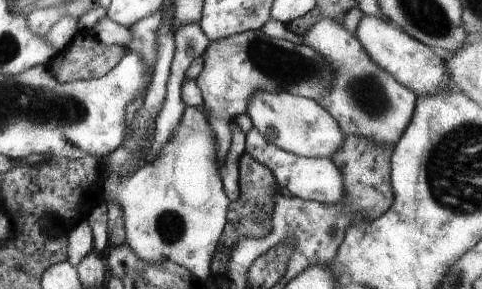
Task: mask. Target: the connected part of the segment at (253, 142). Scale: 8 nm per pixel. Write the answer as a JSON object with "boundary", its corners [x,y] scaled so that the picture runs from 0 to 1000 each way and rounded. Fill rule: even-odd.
{"boundary":[[[525,439],[508,467],[508,529],[527,557],[548,567],[568,609],[577,647],[602,675],[629,692],[647,692],[670,706],[699,706],[716,685],[716,640],[707,616],[707,592],[685,547],[616,540],[583,519],[556,495]]]}

